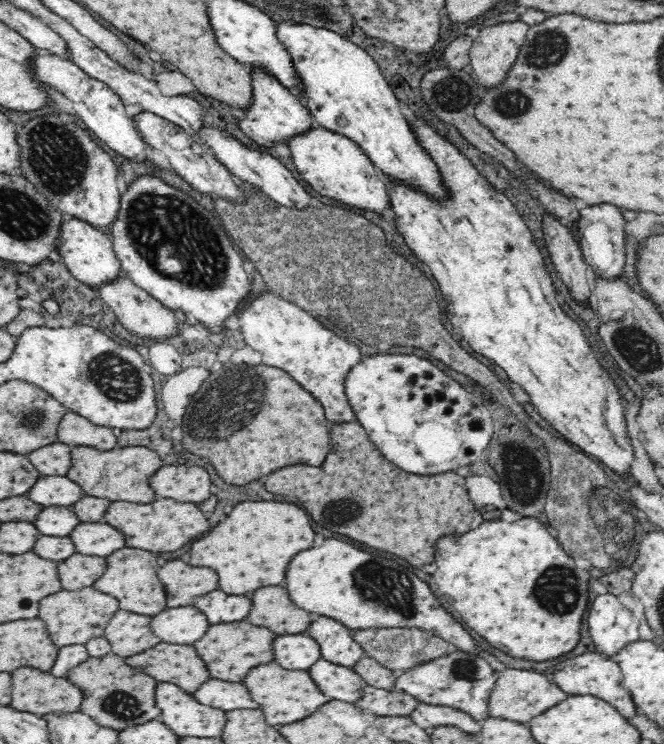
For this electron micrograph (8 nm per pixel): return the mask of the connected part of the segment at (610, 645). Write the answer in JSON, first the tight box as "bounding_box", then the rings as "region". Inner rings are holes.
{"bounding_box":[588,594,640,658],"region":[[[599,594],[590,603],[588,626],[596,652],[609,658],[623,646],[637,641],[640,621],[616,595]]]}

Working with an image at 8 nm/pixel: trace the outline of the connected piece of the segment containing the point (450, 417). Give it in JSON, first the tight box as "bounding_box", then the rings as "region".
{"bounding_box":[344,350,494,474],"region":[[[410,350],[362,358],[344,377],[344,390],[376,448],[412,474],[440,474],[478,462],[494,432],[490,413],[477,395]]]}

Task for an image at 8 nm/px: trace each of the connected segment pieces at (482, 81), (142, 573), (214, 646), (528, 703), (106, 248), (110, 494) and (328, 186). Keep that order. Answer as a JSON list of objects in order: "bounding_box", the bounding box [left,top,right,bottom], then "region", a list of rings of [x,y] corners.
[{"bounding_box":[469,20,530,88],"region":[[[520,20],[500,22],[496,25],[487,23],[480,26],[482,28],[478,28],[473,32],[473,42],[469,56],[470,62],[478,77],[479,86],[481,88],[494,88],[494,86],[498,86],[498,84],[502,84],[506,80],[508,70],[516,62],[530,26]]]},{"bounding_box":[94,548,166,616],"region":[[[122,548],[122,550],[114,552],[114,556],[110,556],[108,572],[94,586],[98,590],[118,598],[122,610],[154,616],[154,612],[160,612],[162,608],[166,610],[166,592],[164,592],[164,586],[160,584],[160,580],[156,576],[156,570],[158,570],[158,560],[152,552]]]},{"bounding_box":[194,622,276,682],"region":[[[248,622],[216,624],[216,626],[208,628],[204,638],[198,640],[194,644],[194,648],[198,650],[198,656],[206,662],[212,678],[220,678],[220,680],[228,680],[228,682],[242,682],[246,678],[246,674],[250,672],[250,668],[274,660],[274,654],[272,654],[274,638],[276,638],[276,634],[272,630],[252,626]]]},{"bounding_box":[488,668,569,722],"region":[[[508,668],[502,672],[502,676],[497,678],[496,688],[492,690],[492,696],[488,700],[490,706],[490,716],[496,718],[508,718],[516,722],[529,722],[546,712],[548,708],[556,706],[558,702],[566,700],[569,695],[562,692],[556,683],[548,680],[544,674],[540,672],[530,672],[530,670],[516,670],[516,668]]]},{"bounding_box":[57,217,122,290],"region":[[[72,217],[60,225],[57,251],[72,276],[84,283],[85,286],[92,287],[93,290],[97,290],[104,283],[111,283],[122,275],[110,235],[100,232],[98,228],[78,217]]]},{"bounding_box":[68,446,164,504],"region":[[[82,446],[72,450],[72,468],[68,472],[68,478],[76,480],[82,486],[82,490],[90,496],[148,504],[156,500],[156,494],[150,488],[150,478],[160,466],[164,466],[164,462],[156,452],[148,448],[120,448],[120,450],[100,452],[96,448]]]},{"bounding_box":[287,123,390,213],"region":[[[313,123],[307,131],[288,139],[287,145],[298,172],[316,192],[357,210],[381,213],[390,207],[388,175],[384,175],[384,171],[366,156],[363,148],[346,135]]]}]

